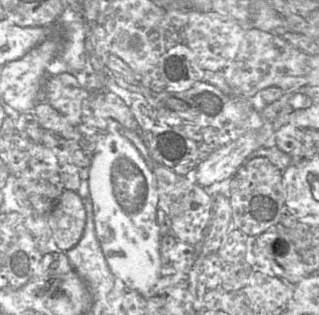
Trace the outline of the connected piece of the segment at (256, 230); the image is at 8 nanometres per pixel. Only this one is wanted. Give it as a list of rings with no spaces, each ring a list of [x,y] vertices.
[[[257,157],[244,162],[228,182],[228,198],[232,228],[237,228],[245,236],[256,237],[280,222],[285,206],[283,172],[266,158]]]

